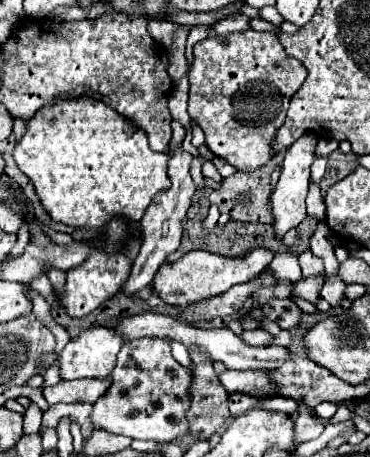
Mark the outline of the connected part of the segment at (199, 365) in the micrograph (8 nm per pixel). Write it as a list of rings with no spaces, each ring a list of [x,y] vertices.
[[[197,347],[189,349],[195,363],[193,383],[191,383],[191,409],[187,411],[191,435],[199,439],[209,439],[219,431],[229,417],[227,409],[227,391],[219,383],[219,377],[213,371],[213,363]]]

